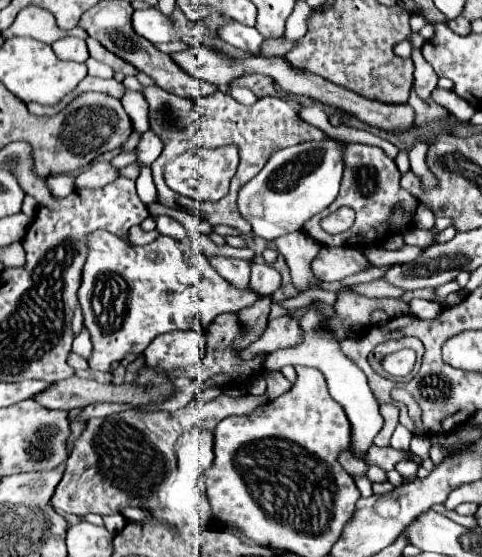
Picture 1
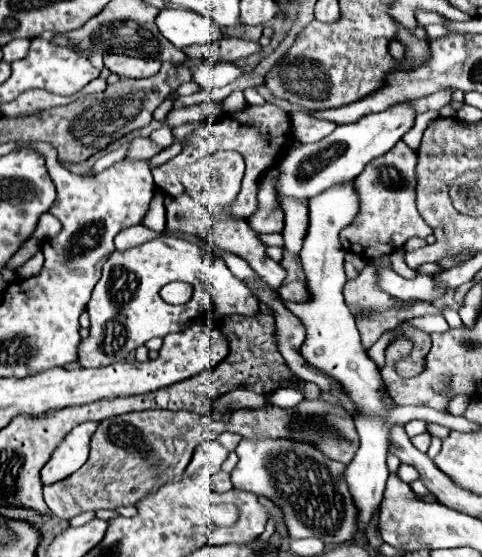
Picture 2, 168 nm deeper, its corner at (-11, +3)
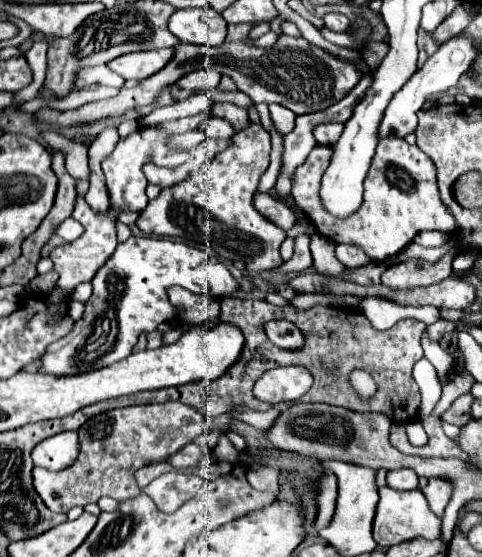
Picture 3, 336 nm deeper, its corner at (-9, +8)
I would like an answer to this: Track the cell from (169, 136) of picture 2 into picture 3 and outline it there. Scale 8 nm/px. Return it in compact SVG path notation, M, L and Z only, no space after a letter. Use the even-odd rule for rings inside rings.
M208 118L200 124L200 130L204 130L212 138L228 138L234 134L234 128L222 118Z

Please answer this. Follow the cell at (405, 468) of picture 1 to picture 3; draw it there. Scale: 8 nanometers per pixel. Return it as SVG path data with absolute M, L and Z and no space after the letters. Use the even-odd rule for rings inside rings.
M402 468L402 470L392 470L386 476L388 486L396 488L396 490L414 490L418 486L418 476L414 470Z

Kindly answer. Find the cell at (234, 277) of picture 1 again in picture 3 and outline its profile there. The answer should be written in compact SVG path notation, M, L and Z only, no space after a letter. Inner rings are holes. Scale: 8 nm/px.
M270 320L264 324L264 332L268 340L282 350L302 350L306 346L306 338L300 328L288 320Z

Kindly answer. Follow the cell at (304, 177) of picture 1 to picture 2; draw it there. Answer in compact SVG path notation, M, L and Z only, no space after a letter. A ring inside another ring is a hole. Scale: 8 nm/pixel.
M396 103L386 111L372 113L356 123L338 125L334 133L330 133L318 143L300 145L292 153L288 153L288 157L278 165L280 169L280 177L276 183L278 199L282 195L290 195L298 197L300 201L310 201L312 197L316 197L318 193L326 191L332 185L356 179L372 159L392 149L404 137L404 133L408 133L414 127L414 119L416 109L410 103Z

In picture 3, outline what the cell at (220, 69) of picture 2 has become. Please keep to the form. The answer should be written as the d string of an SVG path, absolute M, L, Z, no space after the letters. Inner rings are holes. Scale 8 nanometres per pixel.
M196 70L182 80L178 80L178 86L184 90L214 90L222 80L222 74L218 70Z

